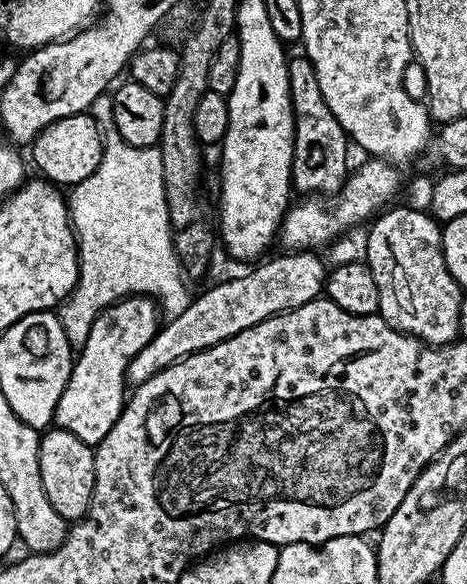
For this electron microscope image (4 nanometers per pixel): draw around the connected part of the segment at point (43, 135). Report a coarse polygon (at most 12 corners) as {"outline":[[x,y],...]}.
{"outline":[[74,113],[31,142],[40,178],[74,187],[97,171],[103,136]]}

